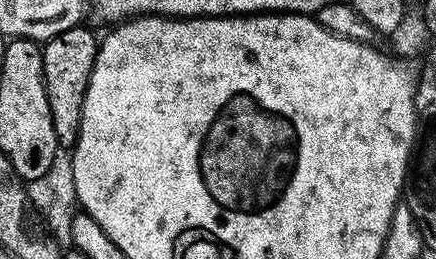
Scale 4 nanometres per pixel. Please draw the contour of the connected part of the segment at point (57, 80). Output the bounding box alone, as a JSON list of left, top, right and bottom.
[41,25,99,148]

